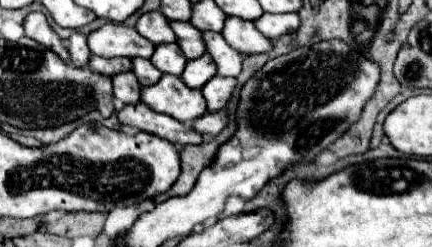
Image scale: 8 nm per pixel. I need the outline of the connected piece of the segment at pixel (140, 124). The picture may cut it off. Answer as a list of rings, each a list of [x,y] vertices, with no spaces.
[[[143,102],[135,106],[125,106],[117,116],[123,124],[135,126],[143,132],[165,138],[173,144],[201,144],[203,142],[203,134],[193,130],[189,124],[183,124],[167,114],[159,114],[151,110],[149,106],[145,106]]]

